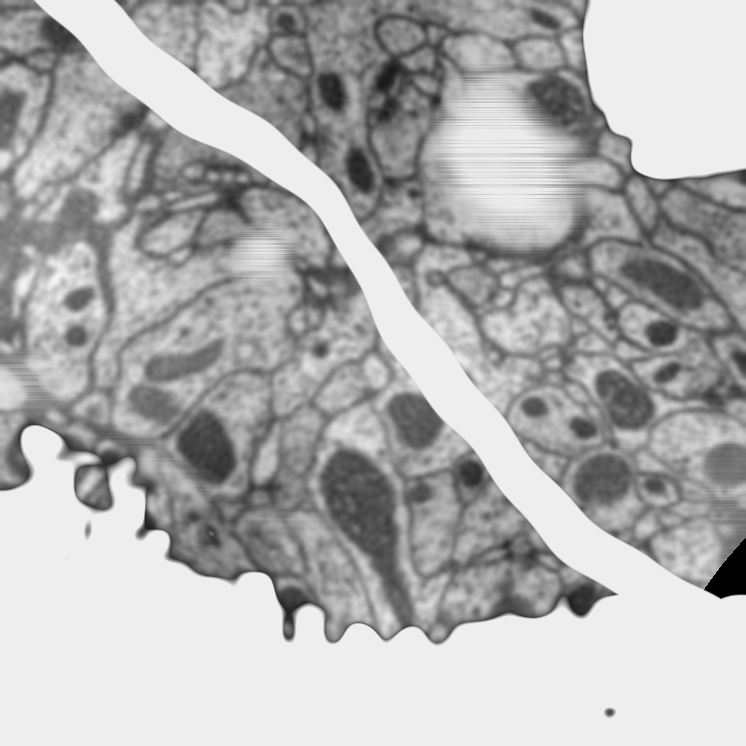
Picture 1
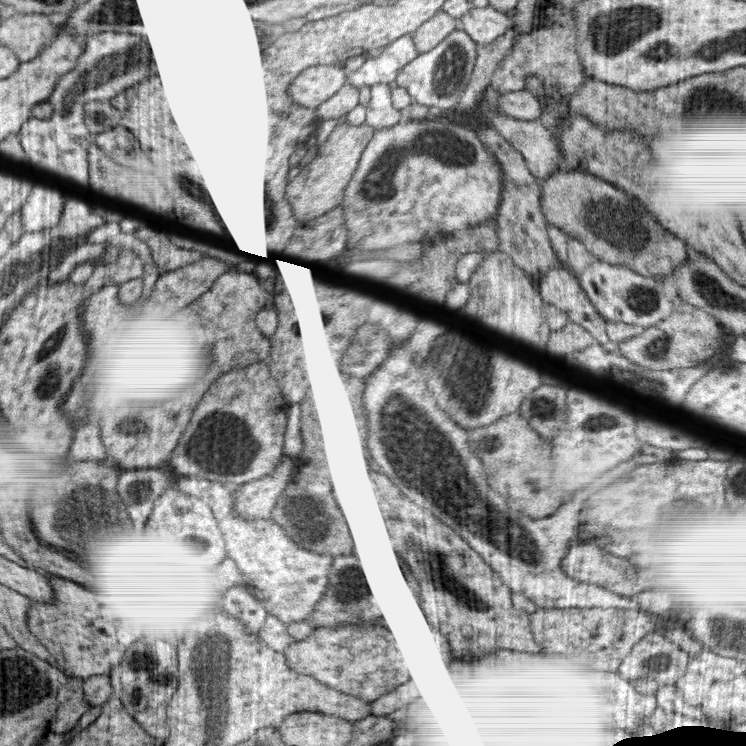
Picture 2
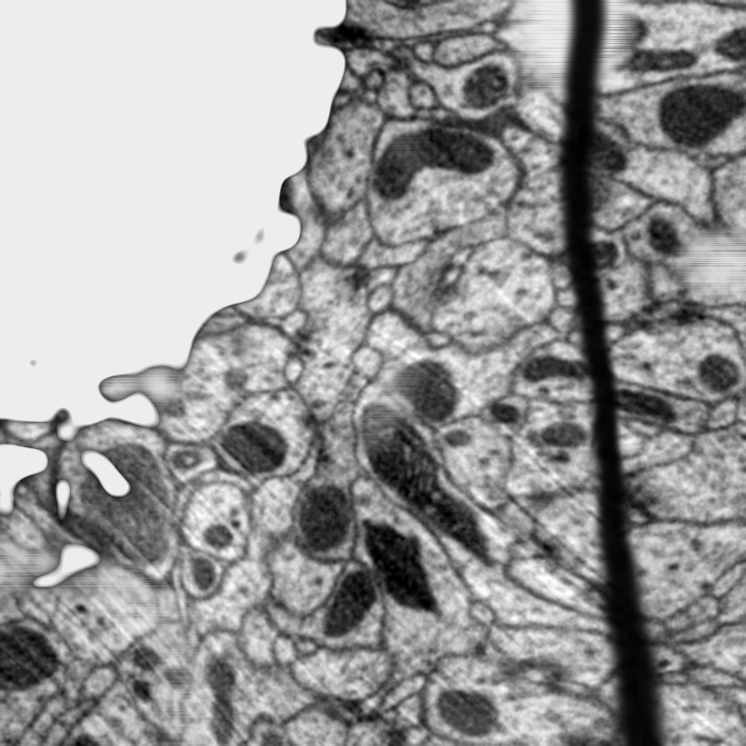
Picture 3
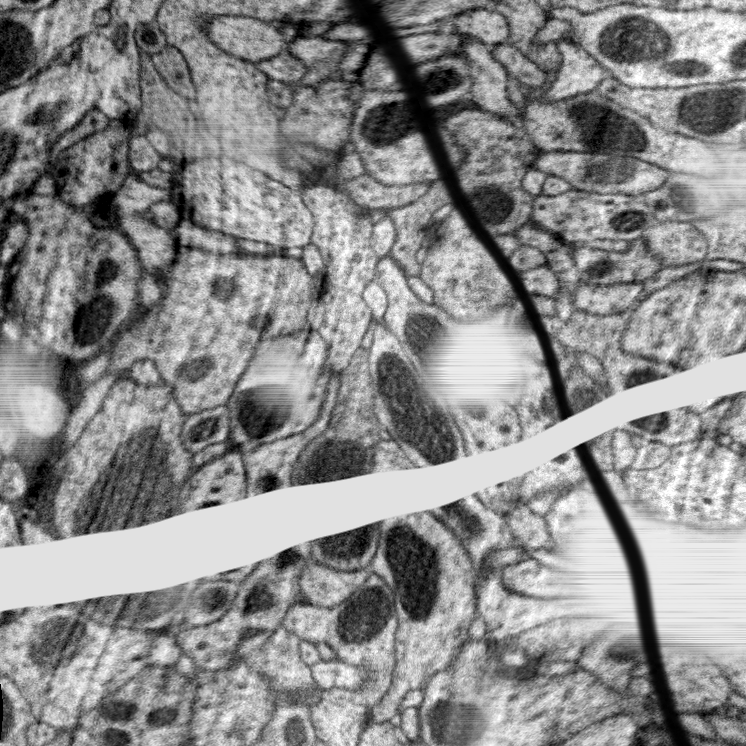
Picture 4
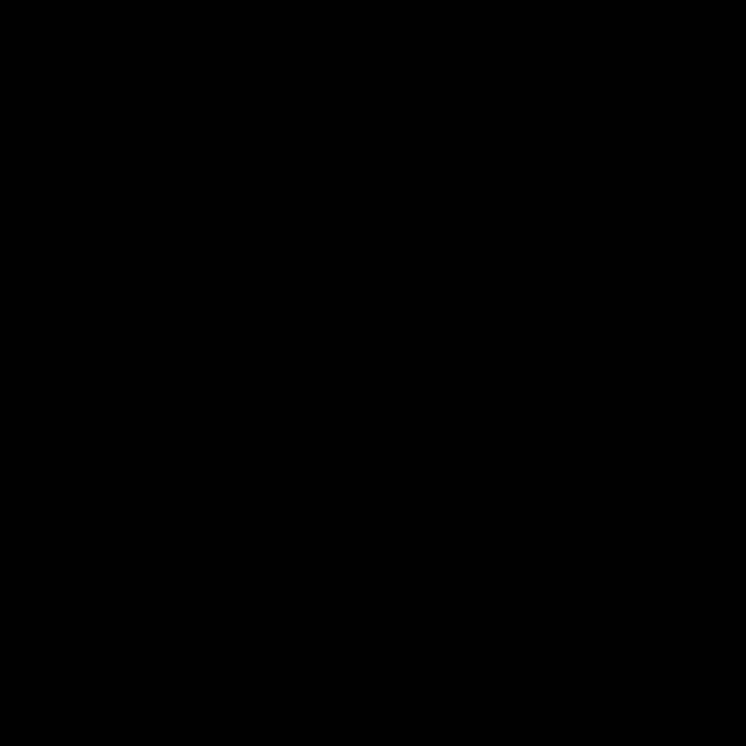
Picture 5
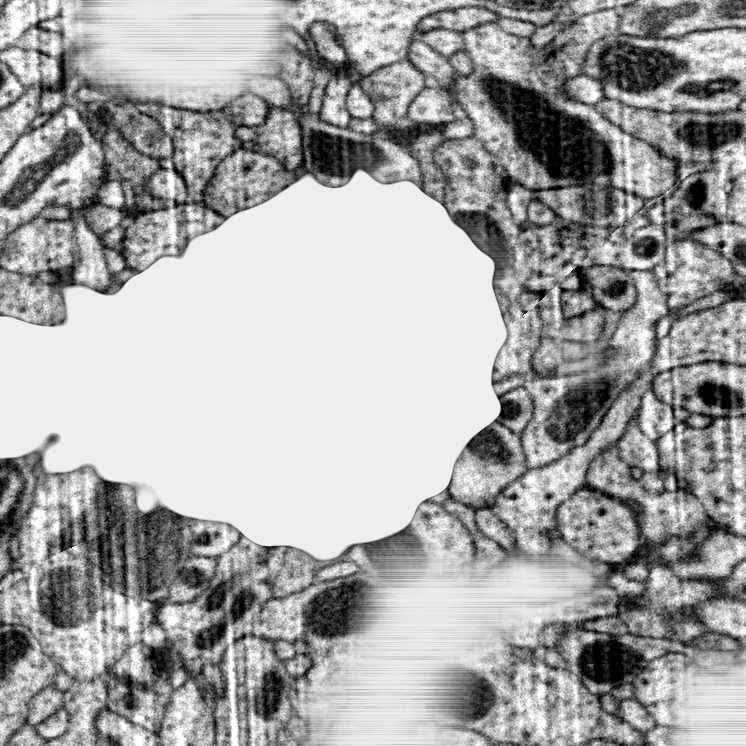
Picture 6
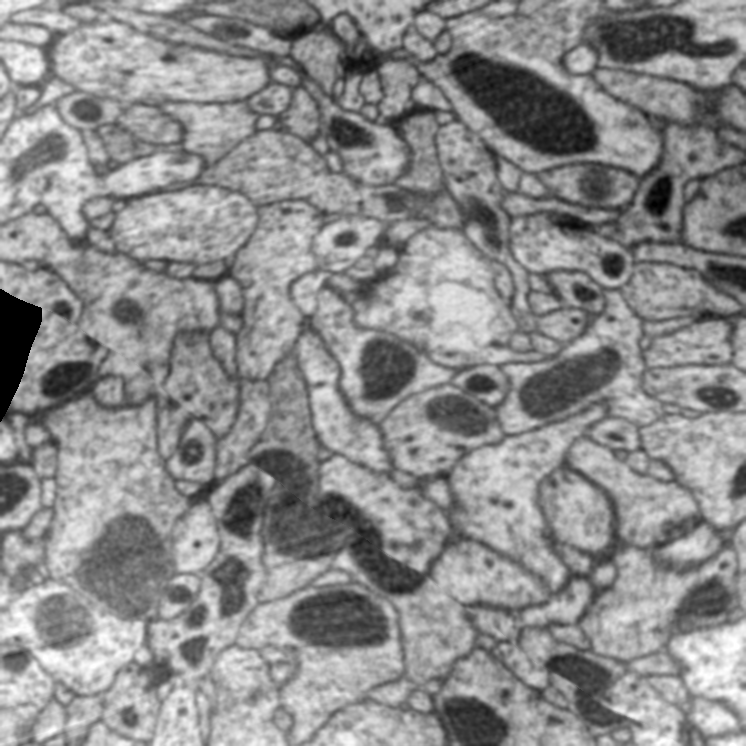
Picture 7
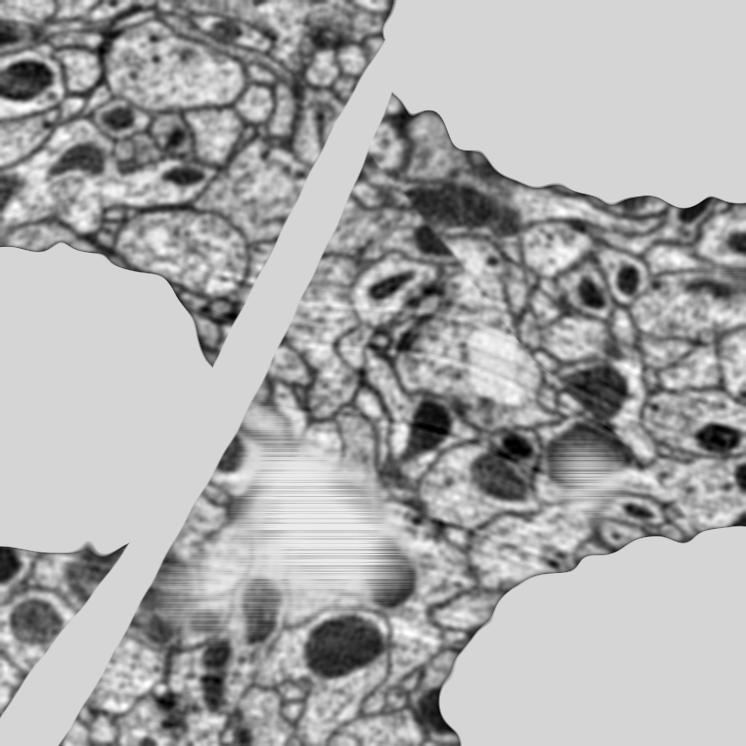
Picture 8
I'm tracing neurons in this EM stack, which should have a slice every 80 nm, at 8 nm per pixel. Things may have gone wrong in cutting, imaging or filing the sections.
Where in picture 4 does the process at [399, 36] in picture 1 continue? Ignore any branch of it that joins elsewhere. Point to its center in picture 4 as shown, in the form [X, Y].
[245, 38]

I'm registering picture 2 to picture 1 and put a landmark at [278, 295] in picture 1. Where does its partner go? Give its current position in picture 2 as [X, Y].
[243, 302]

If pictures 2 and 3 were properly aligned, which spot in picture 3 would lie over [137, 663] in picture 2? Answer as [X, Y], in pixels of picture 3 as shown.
[148, 652]

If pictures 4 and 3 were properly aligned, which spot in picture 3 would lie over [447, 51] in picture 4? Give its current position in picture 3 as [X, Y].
[485, 58]

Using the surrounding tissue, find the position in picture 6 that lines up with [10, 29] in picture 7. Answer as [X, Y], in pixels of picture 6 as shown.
[25, 38]

